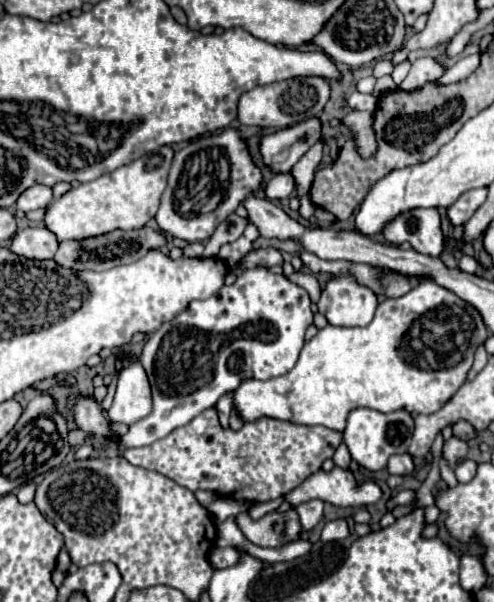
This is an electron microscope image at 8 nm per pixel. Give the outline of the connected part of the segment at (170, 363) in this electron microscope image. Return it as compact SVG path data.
M247 268L235 284L223 286L207 300L193 300L185 312L181 312L171 322L165 322L145 342L139 360L151 382L153 412L147 418L131 424L129 432L119 438L119 450L147 446L159 438L165 438L171 430L185 426L203 410L215 408L217 400L225 392L237 390L239 384L249 378L267 380L287 374L299 358L303 336L311 322L313 312L309 294L301 286L289 282L285 276L271 274L267 268Z

